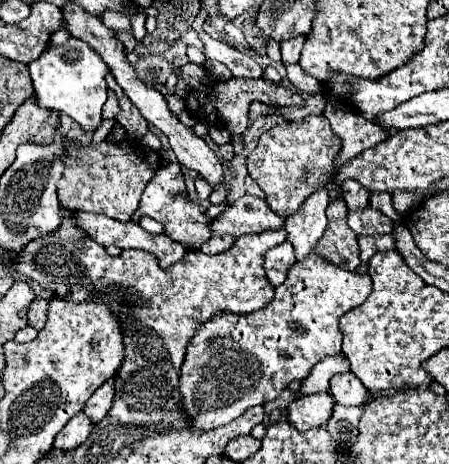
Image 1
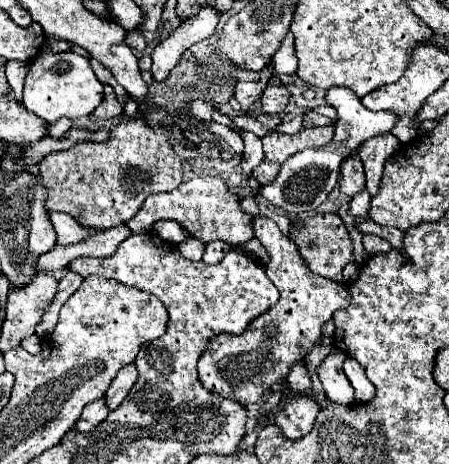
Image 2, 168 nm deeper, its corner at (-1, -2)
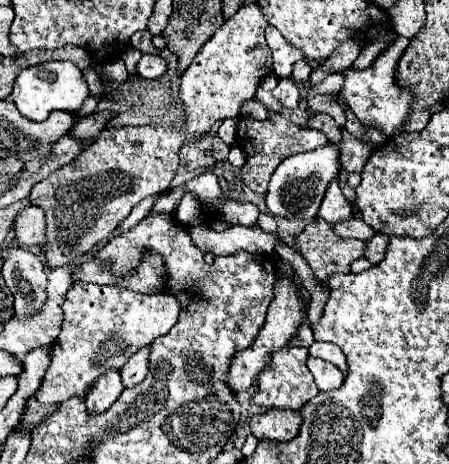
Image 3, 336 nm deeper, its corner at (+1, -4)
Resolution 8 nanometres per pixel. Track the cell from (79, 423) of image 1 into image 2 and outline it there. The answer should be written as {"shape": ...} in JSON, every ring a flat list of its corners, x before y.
{"shape":[[97,399,97,401,91,401,89,405,85,405,83,413,81,413,81,419,77,421,77,429,81,433,89,433,93,427,97,427,107,415,109,415,109,407,105,403,105,399]]}

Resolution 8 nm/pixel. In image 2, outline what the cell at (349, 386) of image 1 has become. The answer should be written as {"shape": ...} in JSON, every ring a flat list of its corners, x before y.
{"shape":[[341,349,331,351,317,367,317,375,329,401,351,405,355,401,355,389,351,387,349,379,343,373,343,359,345,353]]}

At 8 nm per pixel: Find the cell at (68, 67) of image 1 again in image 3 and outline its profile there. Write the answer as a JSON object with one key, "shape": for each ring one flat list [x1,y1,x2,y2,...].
{"shape":[[51,61,23,69,13,83,11,99,27,119,43,121,51,111,79,111,89,99,89,87,81,69,75,67,71,61]]}

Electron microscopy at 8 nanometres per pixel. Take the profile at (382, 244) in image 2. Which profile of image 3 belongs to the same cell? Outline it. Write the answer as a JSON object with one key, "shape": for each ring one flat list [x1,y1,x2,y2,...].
{"shape":[[379,233,379,235,373,235,373,237,367,241,367,245,365,245,365,259,369,259,373,265,381,263,383,257,385,257,387,243,389,243,389,237,383,237,381,233]]}

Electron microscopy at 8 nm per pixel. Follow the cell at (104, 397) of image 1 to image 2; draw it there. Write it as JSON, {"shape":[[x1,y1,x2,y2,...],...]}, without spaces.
{"shape":[[135,363,125,365,125,367,117,373,117,377,113,379,111,387,109,387,107,393,105,393,105,399,107,399,107,403,109,403,109,409,117,409,117,407,121,405,121,401,125,399,125,395,129,395,133,383,137,381,137,375,139,375,139,373,137,373]]}

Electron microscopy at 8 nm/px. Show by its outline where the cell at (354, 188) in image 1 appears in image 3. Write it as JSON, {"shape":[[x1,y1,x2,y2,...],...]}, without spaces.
{"shape":[[343,129,343,147,341,147,341,165,347,173,361,173,365,161,371,155,371,149,361,143,359,139,355,139,351,133,347,133]]}

